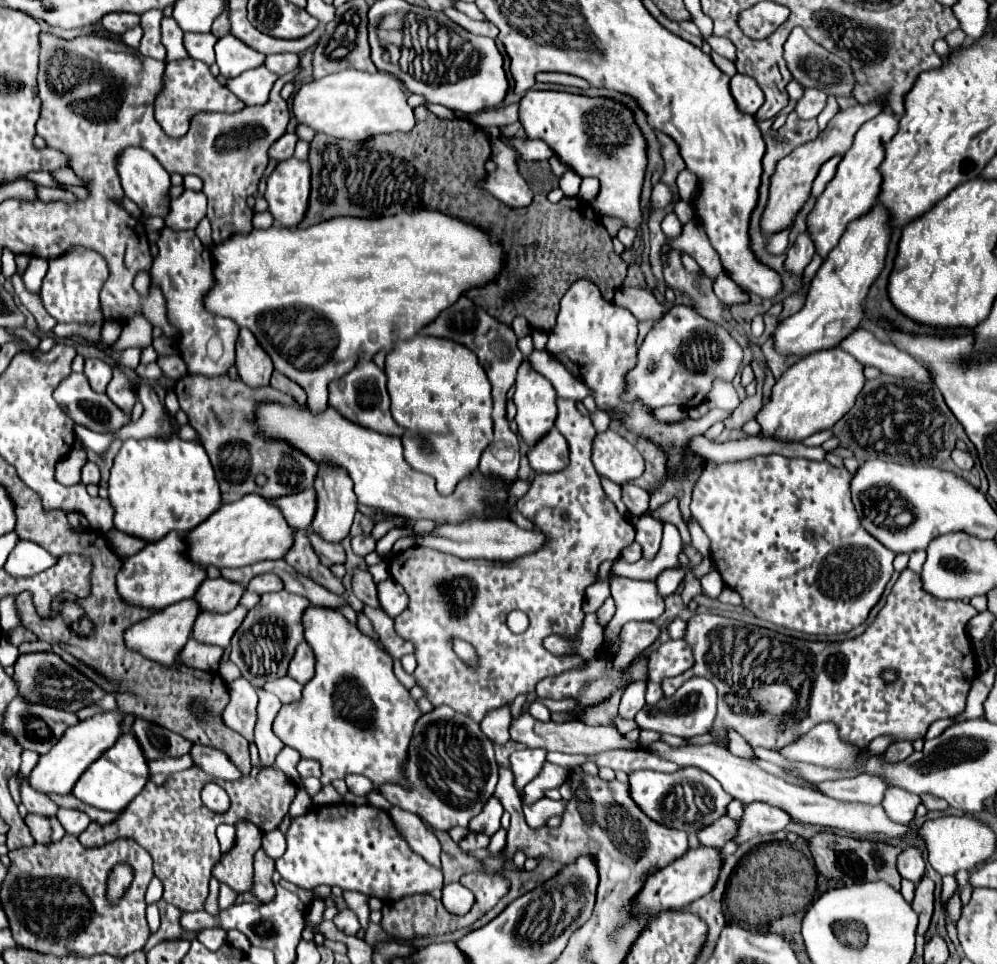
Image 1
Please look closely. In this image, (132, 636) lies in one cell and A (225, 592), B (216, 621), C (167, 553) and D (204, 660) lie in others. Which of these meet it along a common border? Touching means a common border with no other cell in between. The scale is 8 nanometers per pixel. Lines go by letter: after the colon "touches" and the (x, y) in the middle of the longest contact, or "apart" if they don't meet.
A: touches (196, 604)
B: touches (192, 624)
C: touches (171, 603)
D: touches (182, 649)

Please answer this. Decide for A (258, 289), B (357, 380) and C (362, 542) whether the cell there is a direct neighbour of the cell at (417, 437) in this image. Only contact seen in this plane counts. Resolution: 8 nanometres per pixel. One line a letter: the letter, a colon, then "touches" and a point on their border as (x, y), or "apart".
A: touches (403, 338)
B: touches (389, 406)
C: apart

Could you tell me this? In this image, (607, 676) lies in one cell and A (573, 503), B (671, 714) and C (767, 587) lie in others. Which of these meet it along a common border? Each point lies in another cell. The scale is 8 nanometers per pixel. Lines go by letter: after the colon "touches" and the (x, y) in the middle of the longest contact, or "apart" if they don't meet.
A: touches (561, 674)
B: apart
C: apart

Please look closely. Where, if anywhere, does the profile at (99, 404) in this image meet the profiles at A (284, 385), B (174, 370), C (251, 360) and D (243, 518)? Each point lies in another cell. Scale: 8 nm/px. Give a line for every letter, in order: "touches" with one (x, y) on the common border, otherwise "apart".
A: apart
B: apart
C: apart
D: apart

